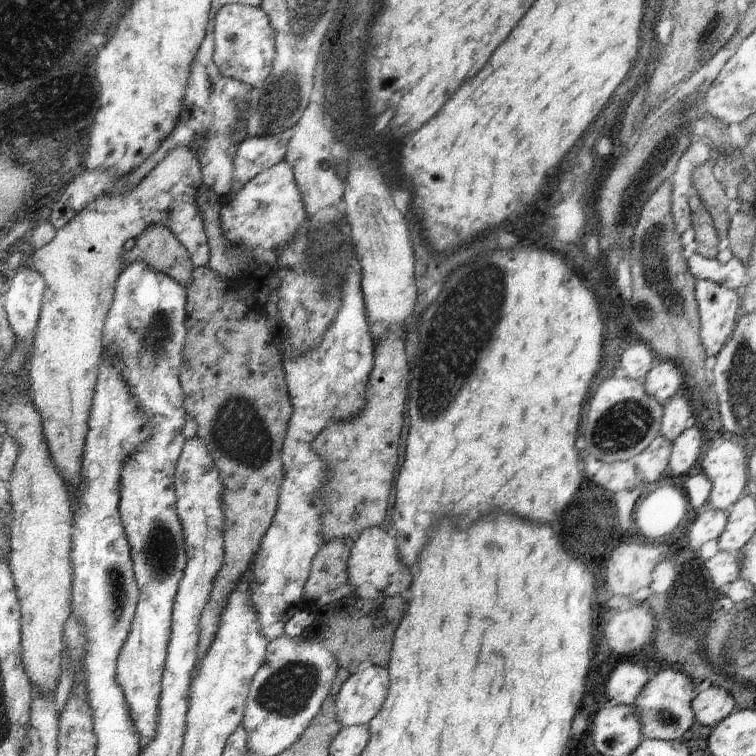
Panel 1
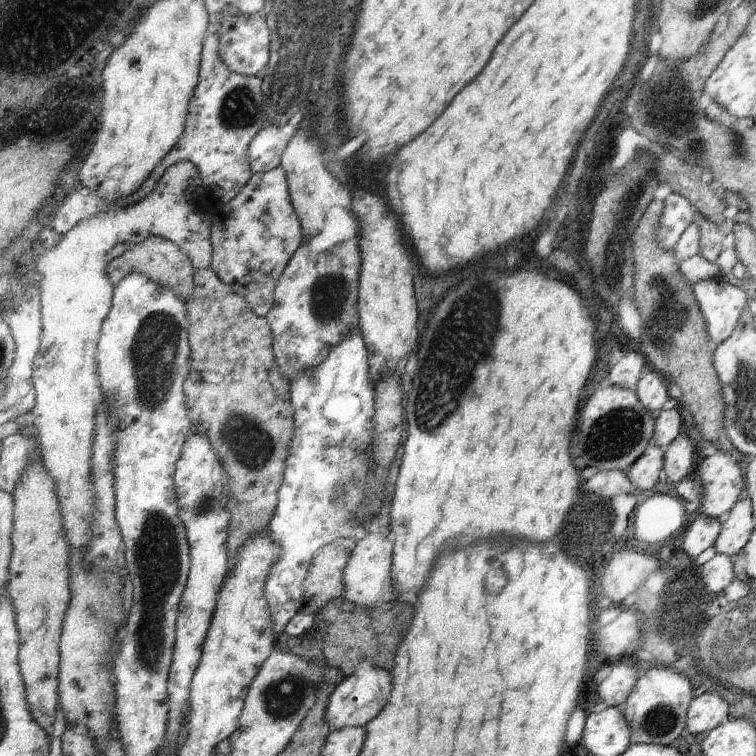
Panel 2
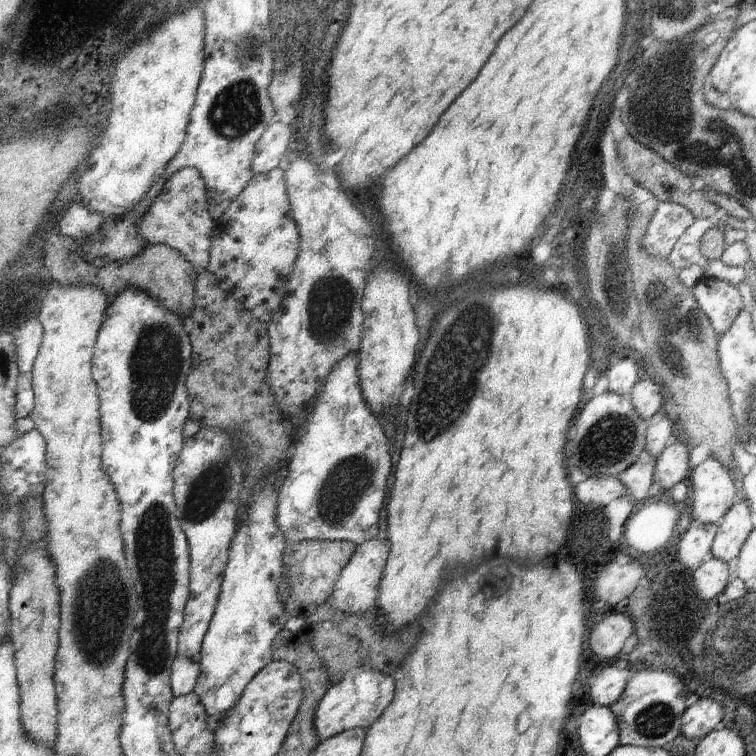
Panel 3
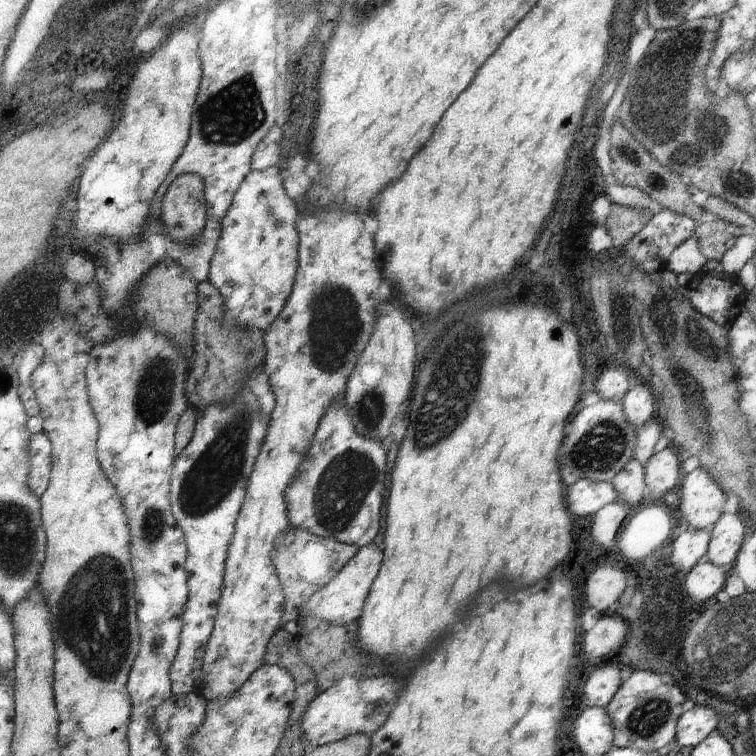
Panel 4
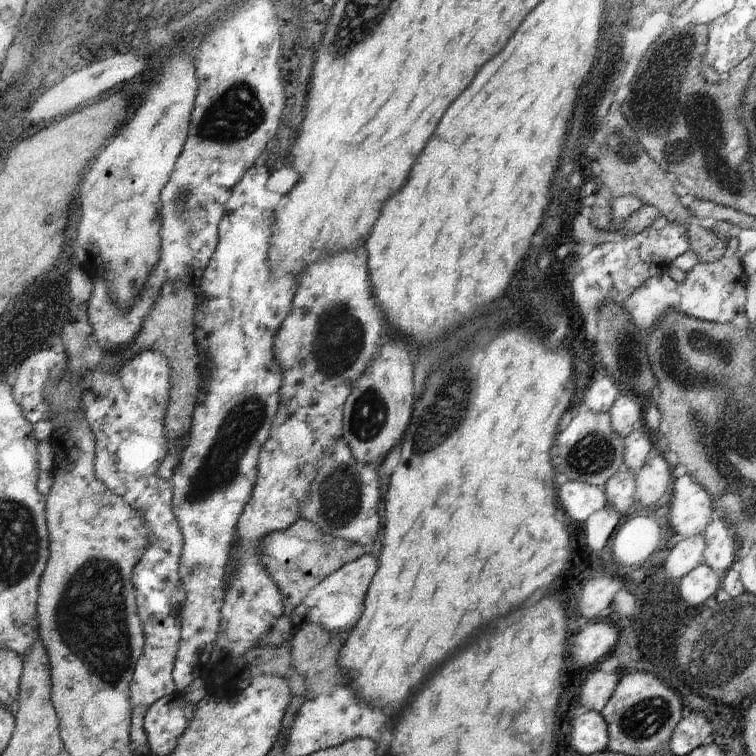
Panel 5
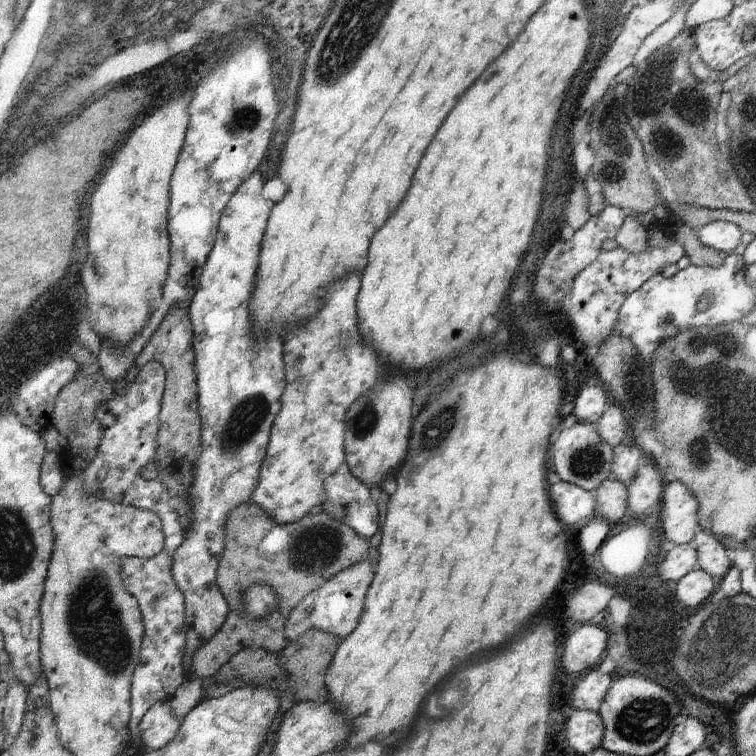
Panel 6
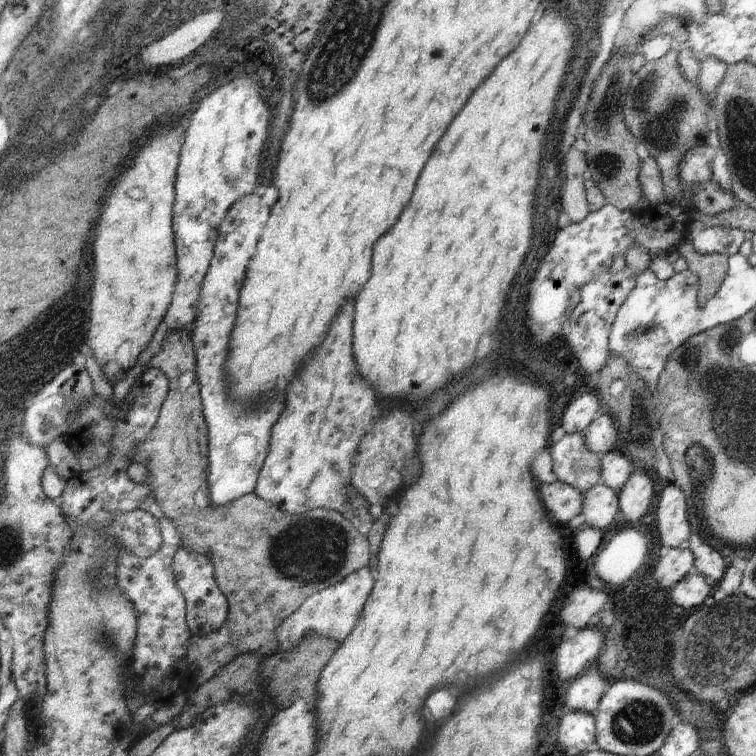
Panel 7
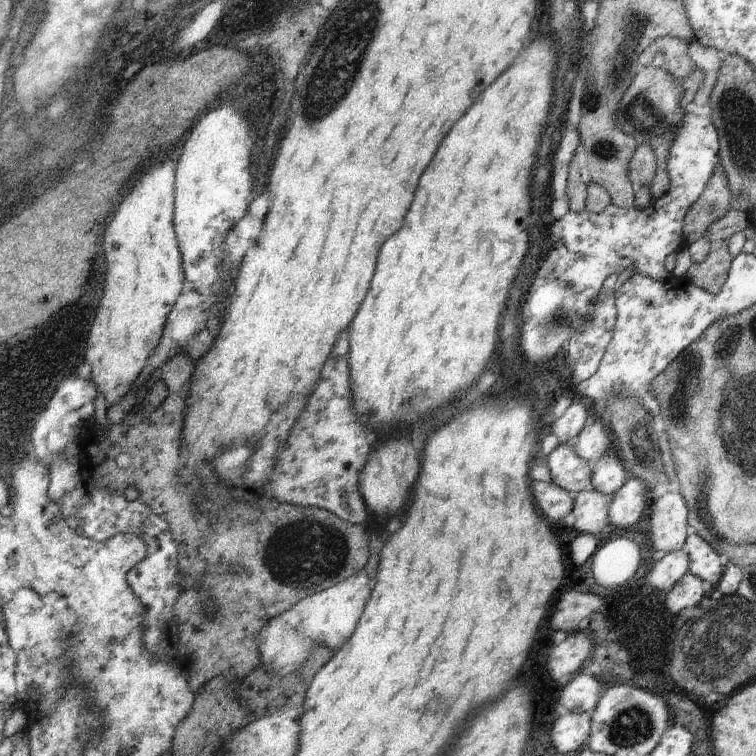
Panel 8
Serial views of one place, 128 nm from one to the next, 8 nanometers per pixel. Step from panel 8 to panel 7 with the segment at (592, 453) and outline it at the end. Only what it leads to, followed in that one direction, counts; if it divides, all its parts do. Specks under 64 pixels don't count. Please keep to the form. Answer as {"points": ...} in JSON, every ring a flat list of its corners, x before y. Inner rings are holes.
{"points":[[604,411,594,422,582,432,586,446,596,454,604,454,616,448,620,436,612,414]]}

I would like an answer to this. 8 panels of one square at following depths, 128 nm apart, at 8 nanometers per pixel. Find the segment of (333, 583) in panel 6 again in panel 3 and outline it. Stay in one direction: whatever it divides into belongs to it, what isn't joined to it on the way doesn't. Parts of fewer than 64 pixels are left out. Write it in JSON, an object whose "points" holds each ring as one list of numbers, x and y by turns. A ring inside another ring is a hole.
{"points":[[370,539,361,545,355,545,355,551,348,564,344,565,338,580,335,582,334,590,325,600,330,606,336,610,350,612,350,614,358,614,358,612,368,612,372,608,376,608,376,597,380,579,383,576,384,565,388,558,388,546,385,541]]}

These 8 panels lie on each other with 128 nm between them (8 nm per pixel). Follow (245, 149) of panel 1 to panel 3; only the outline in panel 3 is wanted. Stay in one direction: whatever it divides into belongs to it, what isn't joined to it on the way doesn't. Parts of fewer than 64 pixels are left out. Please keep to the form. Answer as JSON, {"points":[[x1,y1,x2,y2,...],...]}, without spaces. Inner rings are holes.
{"points":[[274,121,258,139,251,169,254,175,278,168,283,157,292,150,293,126]]}

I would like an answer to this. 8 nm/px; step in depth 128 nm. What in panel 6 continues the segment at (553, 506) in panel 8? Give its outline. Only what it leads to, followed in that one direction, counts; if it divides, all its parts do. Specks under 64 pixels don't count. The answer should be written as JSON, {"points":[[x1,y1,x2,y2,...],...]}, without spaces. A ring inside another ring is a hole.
{"points":[[558,482,550,486,550,500,554,504,554,512,568,526,576,524,583,518,595,516,594,492,584,490,569,482]]}

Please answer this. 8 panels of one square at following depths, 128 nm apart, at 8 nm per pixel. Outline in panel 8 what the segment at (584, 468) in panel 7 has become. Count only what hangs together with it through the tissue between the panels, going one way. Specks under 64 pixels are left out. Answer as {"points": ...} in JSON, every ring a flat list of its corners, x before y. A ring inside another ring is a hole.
{"points":[[573,442,559,444,547,456,551,481,573,495,593,489,592,464,576,454]]}

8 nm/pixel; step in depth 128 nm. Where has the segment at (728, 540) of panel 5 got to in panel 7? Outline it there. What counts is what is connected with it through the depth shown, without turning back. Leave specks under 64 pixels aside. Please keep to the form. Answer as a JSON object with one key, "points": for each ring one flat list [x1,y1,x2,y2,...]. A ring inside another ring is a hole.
{"points":[[691,533,685,547,692,551,694,572,700,573,713,584,718,584,729,565,724,556,697,533]]}

